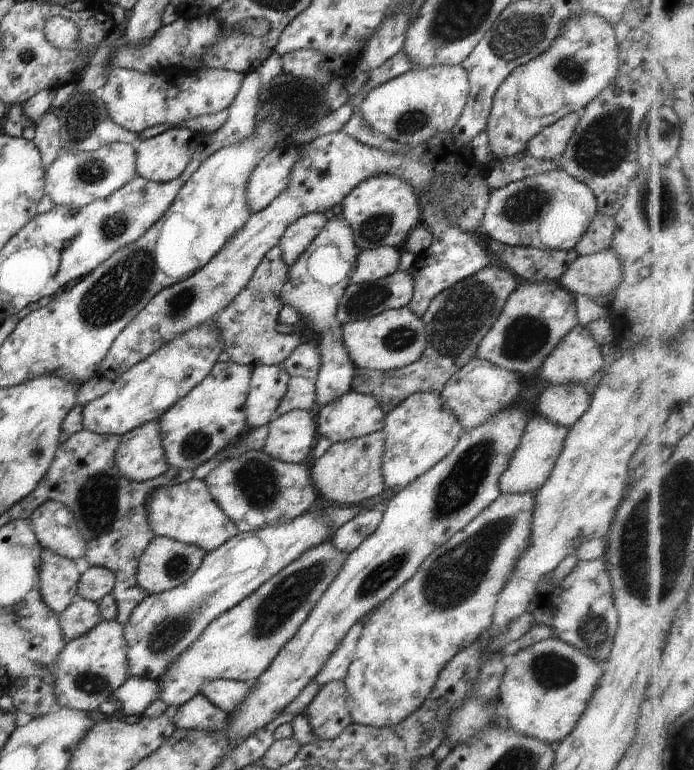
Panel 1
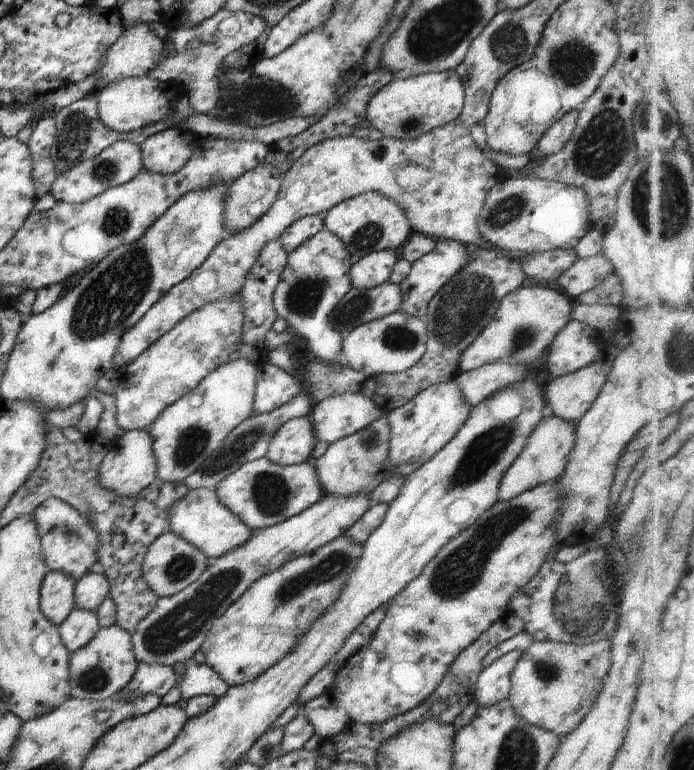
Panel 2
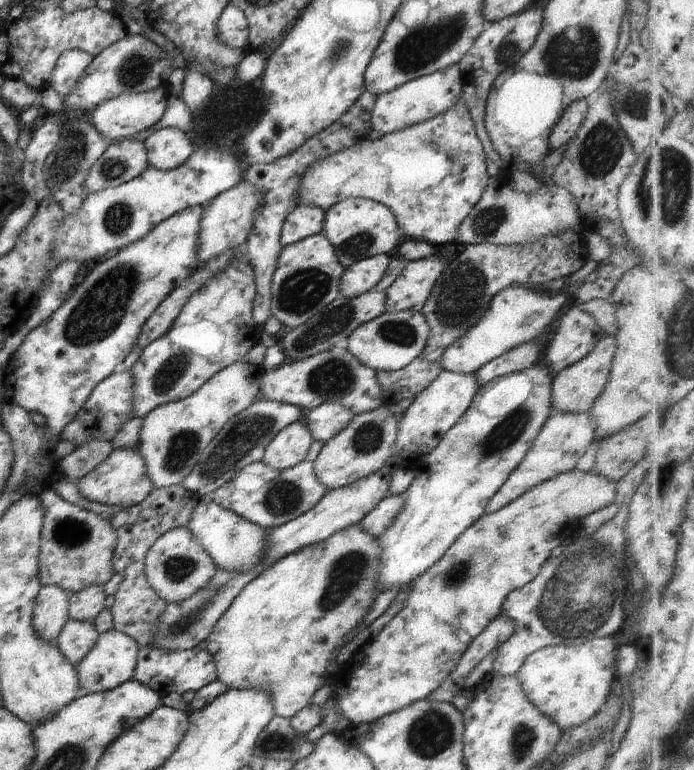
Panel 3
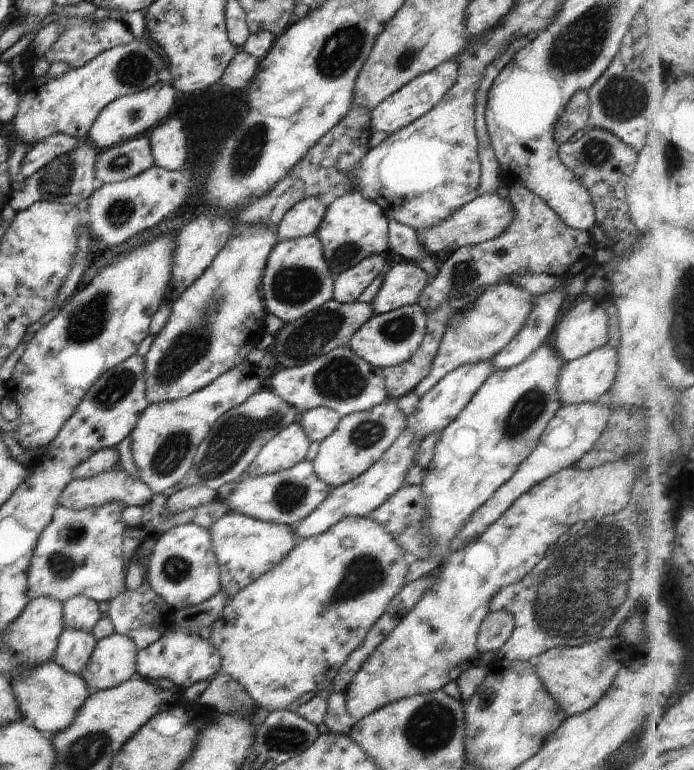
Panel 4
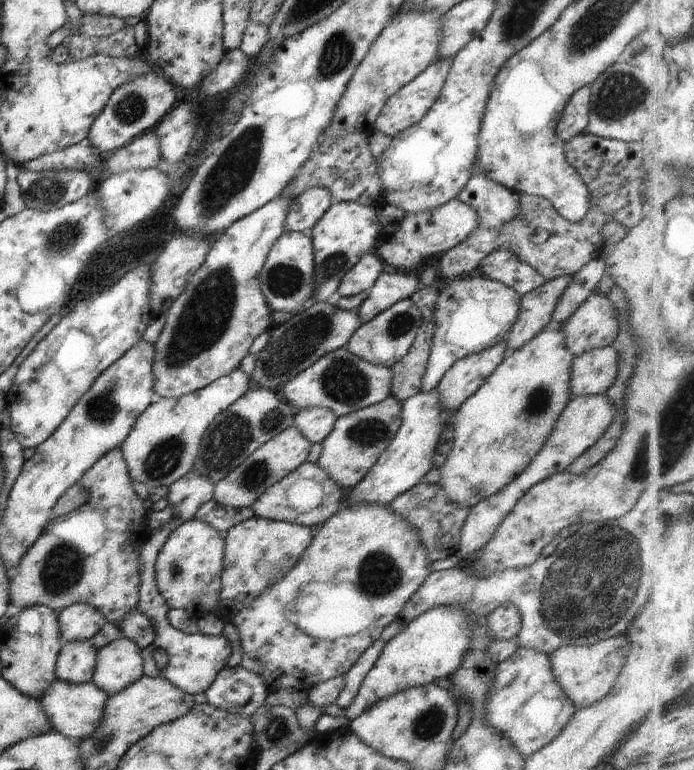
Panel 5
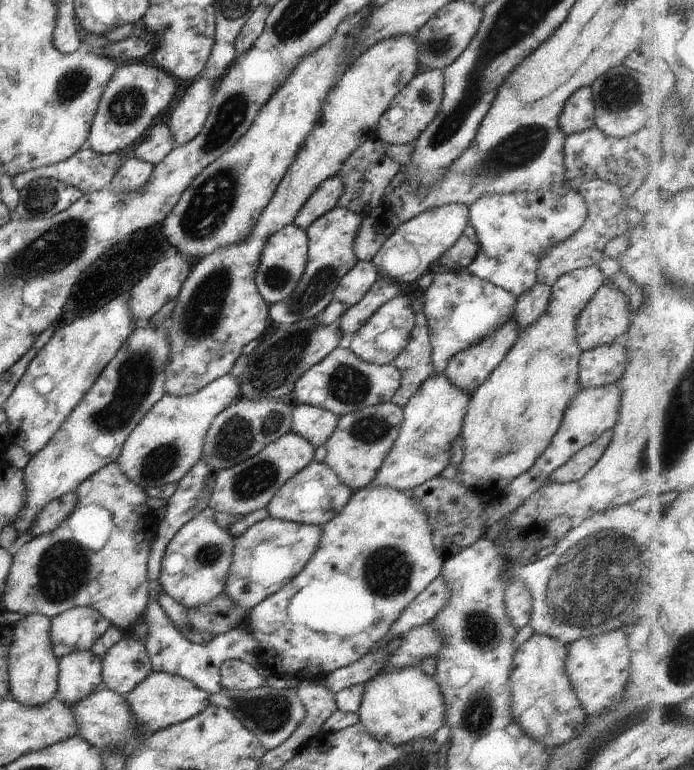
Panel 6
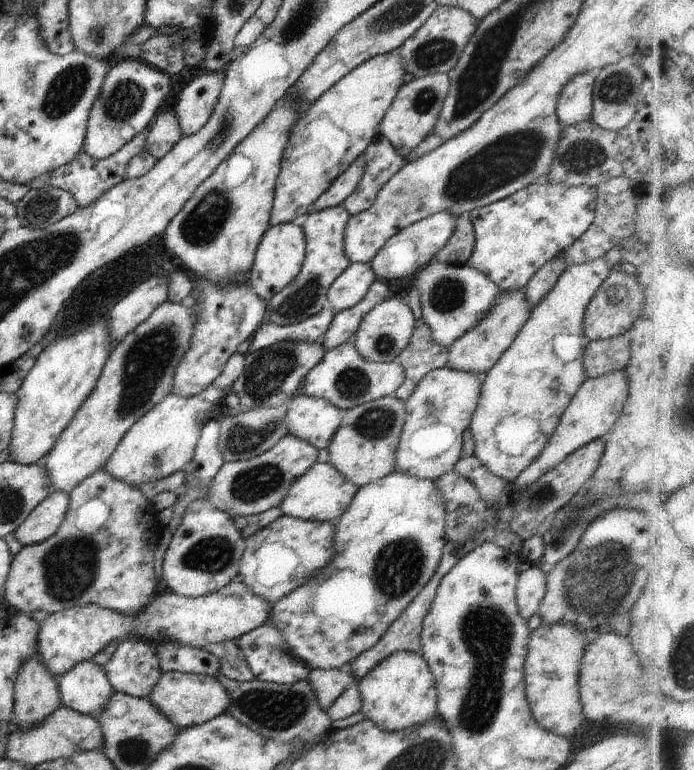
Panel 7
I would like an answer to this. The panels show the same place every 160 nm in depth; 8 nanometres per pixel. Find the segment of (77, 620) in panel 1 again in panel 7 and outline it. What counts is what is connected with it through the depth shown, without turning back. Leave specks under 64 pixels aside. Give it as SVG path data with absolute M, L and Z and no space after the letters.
M84 661L58 678L62 707L95 717L113 695L112 685L104 667L94 661Z

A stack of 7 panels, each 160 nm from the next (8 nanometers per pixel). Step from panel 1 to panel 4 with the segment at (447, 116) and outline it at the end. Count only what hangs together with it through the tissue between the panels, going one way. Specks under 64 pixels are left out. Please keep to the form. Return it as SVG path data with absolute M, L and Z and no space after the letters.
M456 59L444 61L435 69L417 76L400 90L385 98L375 109L370 110L372 132L386 132L389 135L424 116L424 113L436 106L444 94L448 92L448 89L456 82L458 76L457 68L458 63Z

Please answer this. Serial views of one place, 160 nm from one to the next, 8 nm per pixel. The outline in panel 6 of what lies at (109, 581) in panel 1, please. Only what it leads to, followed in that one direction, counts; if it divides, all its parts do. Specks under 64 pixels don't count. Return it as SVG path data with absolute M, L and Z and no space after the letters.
M76 607L51 618L52 650L60 660L76 651L90 651L111 622L92 607Z

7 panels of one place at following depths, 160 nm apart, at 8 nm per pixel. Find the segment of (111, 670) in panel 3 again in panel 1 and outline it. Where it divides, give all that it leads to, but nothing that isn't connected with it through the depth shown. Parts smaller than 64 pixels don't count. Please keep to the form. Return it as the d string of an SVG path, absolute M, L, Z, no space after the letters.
M116 620L101 621L88 634L66 642L55 664L53 684L56 703L82 712L96 710L128 680L129 662L123 626Z

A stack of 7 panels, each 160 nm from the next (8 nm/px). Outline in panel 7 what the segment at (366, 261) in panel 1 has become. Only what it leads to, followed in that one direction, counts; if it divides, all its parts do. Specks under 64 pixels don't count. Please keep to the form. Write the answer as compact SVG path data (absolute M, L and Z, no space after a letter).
M350 263L328 289L331 308L339 313L357 305L376 279L371 263Z

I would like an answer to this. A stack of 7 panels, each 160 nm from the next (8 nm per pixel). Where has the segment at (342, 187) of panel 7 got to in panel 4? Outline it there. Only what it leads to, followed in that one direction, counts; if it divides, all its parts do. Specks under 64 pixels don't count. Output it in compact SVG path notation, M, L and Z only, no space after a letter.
M318 196L297 202L277 226L277 242L314 235L323 221L326 209Z

